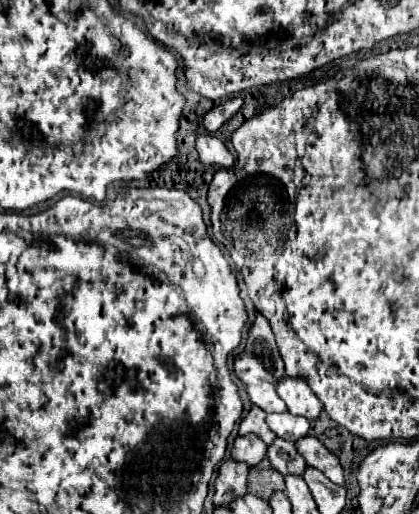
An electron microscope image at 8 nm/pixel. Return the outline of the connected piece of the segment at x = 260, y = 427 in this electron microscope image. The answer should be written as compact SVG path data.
M252 407L250 413L244 417L244 421L240 423L240 435L252 435L254 433L266 445L270 445L276 439L276 435L272 435L272 431L268 429L268 425L266 425L264 419L266 419L266 413L260 411L258 407Z

